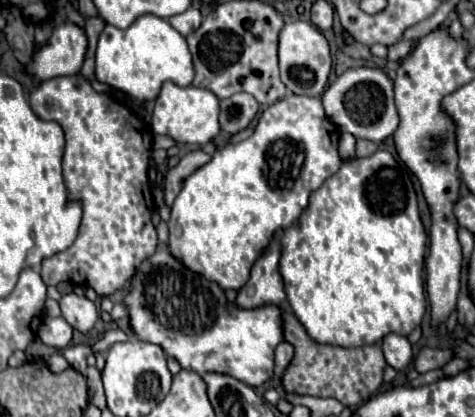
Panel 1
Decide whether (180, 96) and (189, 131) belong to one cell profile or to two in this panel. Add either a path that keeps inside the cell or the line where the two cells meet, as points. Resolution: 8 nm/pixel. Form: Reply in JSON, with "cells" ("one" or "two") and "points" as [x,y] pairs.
{"cells":"one","points":[[192,111],[194,121]]}

